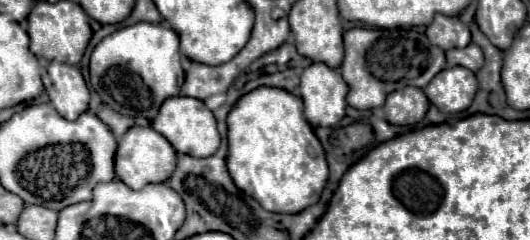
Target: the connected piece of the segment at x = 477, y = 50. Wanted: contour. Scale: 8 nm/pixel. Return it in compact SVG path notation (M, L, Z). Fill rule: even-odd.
M469 43L467 47L463 49L451 49L445 53L447 55L447 67L467 67L471 71L477 71L479 67L483 67L485 59L483 59L483 51L479 45L475 43Z

